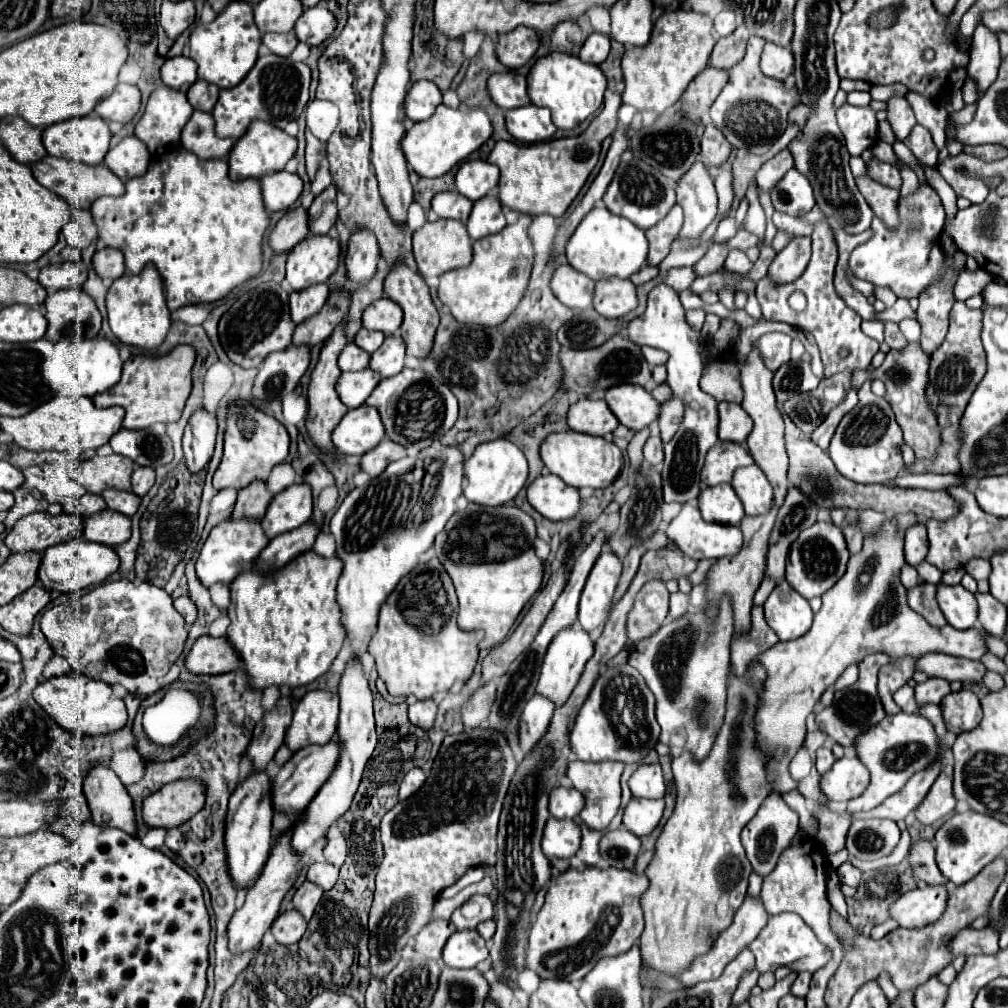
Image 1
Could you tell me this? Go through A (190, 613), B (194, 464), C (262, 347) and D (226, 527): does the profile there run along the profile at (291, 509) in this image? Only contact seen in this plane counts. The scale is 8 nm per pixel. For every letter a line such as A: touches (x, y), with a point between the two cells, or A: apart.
A: apart
B: apart
C: apart
D: touches (263, 531)

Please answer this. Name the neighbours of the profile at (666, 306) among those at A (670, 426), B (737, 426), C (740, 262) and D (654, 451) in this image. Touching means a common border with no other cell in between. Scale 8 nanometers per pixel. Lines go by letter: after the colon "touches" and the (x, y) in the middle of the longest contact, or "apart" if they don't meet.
A: touches (682, 418)
B: touches (717, 422)
C: apart
D: touches (663, 454)

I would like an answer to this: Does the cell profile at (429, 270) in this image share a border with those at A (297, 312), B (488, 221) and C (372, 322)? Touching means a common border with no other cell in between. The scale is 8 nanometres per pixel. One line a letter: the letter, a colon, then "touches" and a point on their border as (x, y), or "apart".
A: apart
B: touches (468, 233)
C: apart

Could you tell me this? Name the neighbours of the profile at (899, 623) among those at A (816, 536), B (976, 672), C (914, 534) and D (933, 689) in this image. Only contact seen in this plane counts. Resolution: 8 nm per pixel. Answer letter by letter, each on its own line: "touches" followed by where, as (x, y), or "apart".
A: touches (838, 580)
B: touches (948, 655)
C: touches (904, 540)
D: apart

